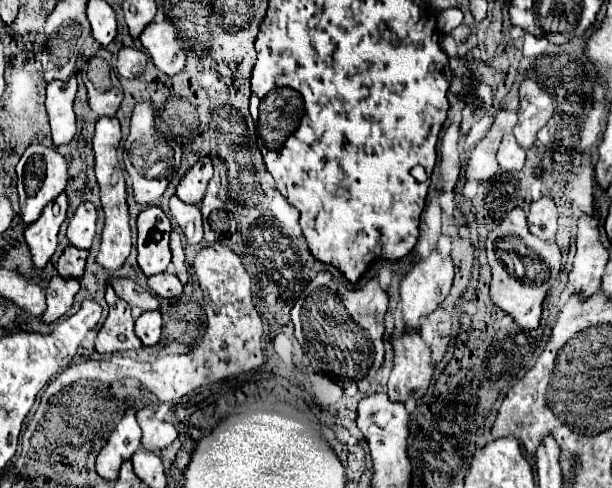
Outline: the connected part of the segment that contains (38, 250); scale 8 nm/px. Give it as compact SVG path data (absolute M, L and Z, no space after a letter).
M61 193L55 199L55 203L59 205L59 215L53 213L53 203L49 203L45 207L45 211L41 213L41 217L33 223L33 227L25 229L25 241L29 245L35 269L43 269L57 249L57 233L59 233L63 219L65 219L67 195Z

